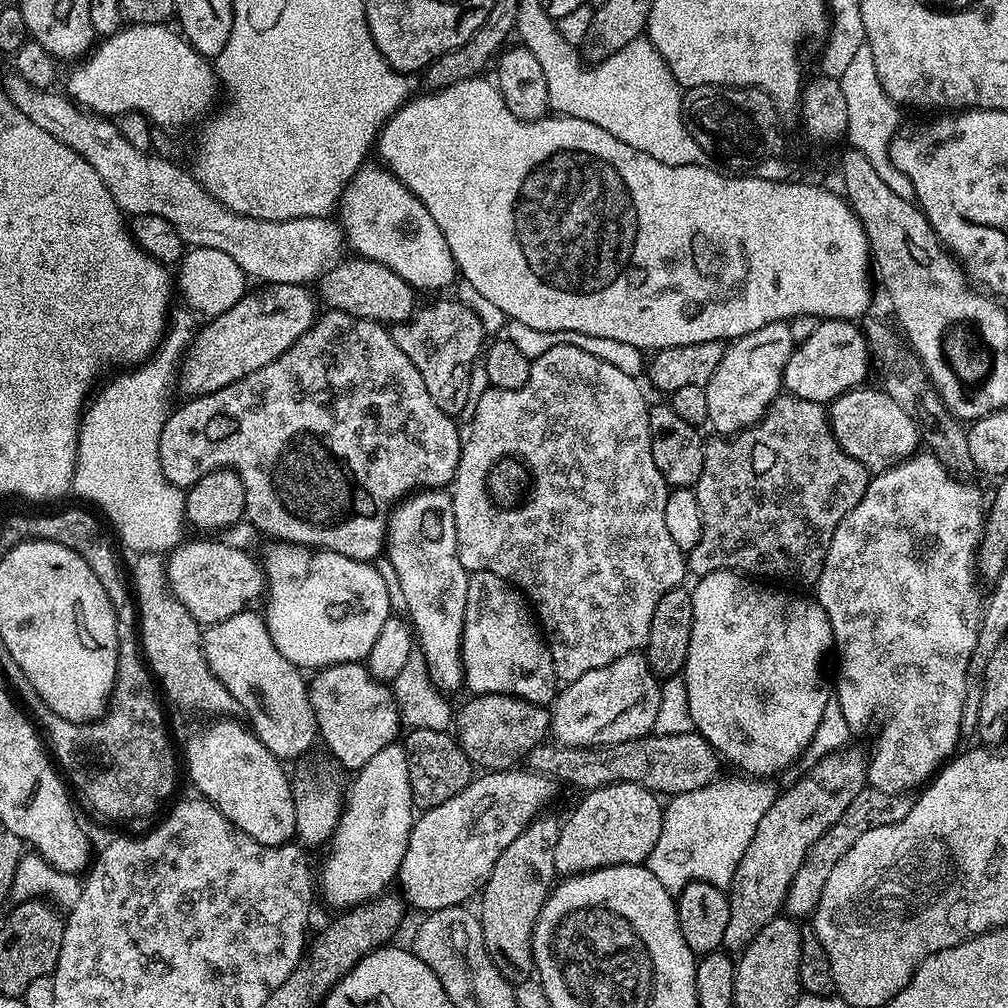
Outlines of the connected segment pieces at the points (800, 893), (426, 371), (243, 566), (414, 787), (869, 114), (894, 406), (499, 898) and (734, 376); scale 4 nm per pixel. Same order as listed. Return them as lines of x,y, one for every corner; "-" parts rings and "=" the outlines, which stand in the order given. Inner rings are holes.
865,786
862,791
859,791
854,801
850,802
843,817
829,830
826,830
822,834
822,838
818,838
818,841
807,852
807,856
787,892
785,913
792,918
809,917
816,908
822,888
830,878
830,872
838,859
842,858
842,855
846,854
851,846
854,846
854,842
868,830
877,829
882,825
897,824
902,818
906,818
906,814
913,808
913,802
914,798
909,793
882,791
871,786
=
436,300
423,308
424,305
412,319
405,320
403,324
391,325
390,331
394,342
398,342
398,350
402,350
402,354
406,354
406,358
410,358
414,366
418,366
418,374
422,374
422,382
426,382
426,394
434,398
434,406
438,406
438,410
442,410
447,416
456,418
461,412
458,398
456,402
456,367
459,364
468,366
476,356
481,355
486,344
484,324
474,309
467,308
456,300
=
220,538
185,539
166,556
168,584
172,593
190,610
192,617
207,626
245,611
266,592
266,572
254,555
225,544
=
414,728
407,734
409,736
405,735
402,743
409,766
410,790
417,809
427,810
442,806
442,802
450,802
454,794
466,790
466,786
474,779
474,765
460,749
460,743
451,731
=
866,42
853,55
851,63
847,65
844,73
837,80
846,101
847,130
845,137
847,145
866,156
871,168
877,171
878,178
881,178
882,182
885,182
886,186
894,191
894,194
903,200
912,200
914,198
913,184
897,167
893,166
888,154
888,144
902,126
901,109
882,90
881,80
878,78
874,65
874,56
=
861,386
843,392
832,401
827,414
838,446
842,446
850,458
862,462
869,473
875,474
908,459
921,447
922,441
913,413
905,405
894,402
879,387
868,387
=
541,814
533,820
494,862
494,870
484,881
479,893
478,917
482,937
494,966
511,982
527,980
533,975
532,935
538,914
558,880
554,866
554,846
558,846
561,821
549,814
=
783,320
739,336
725,347
722,362
718,362
718,370
714,370
714,378
704,385
708,424
716,431
713,433
731,438
763,418
784,388
784,371
793,347
790,326

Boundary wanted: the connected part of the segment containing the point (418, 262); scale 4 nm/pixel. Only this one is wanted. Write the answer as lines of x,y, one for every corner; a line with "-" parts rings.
362,166
354,174
352,181
340,196
338,205
338,223
344,229
347,247
352,248
357,257
374,262
382,262
382,266
390,266
394,274
398,274
414,290
425,288
428,292
436,292
439,288
448,288
458,280
456,263
450,254
450,246
446,246
446,238
430,212
422,202
402,183
394,173
383,166
368,168

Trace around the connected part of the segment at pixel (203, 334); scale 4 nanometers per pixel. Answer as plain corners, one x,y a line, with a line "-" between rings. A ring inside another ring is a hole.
303,284
256,286
253,292
252,289
245,291
244,297
234,306
230,306
230,310
211,317
205,323
208,325
205,328
203,325
199,329
187,349
186,355
178,365
179,391
184,391
183,395
188,398
217,392
222,390
222,386
230,386
230,382
238,382
238,378
246,378
246,374
254,374
254,370
262,370
262,366
274,362
274,358
278,358
286,350
290,350
290,346
294,346
294,342
298,342
298,338
302,338
302,334
306,334
306,330
310,330
310,326
318,315
317,297
313,293
312,297
307,292
308,290

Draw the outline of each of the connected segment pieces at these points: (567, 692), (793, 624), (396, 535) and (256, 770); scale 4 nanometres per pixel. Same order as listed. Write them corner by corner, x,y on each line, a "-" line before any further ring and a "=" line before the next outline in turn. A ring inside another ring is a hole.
639,651
622,654
622,658
565,683
550,705
550,732
555,743
594,748
649,735
662,709
660,684
650,670
647,655
=
718,570
711,572
705,576
699,577
695,581
696,585
691,585
690,591
692,594
692,629
690,630
690,650
686,654
686,662
684,663
684,670
682,673
682,688
686,692
686,698
690,704
690,718
692,719
692,727
695,731
700,733
702,738
706,738
710,742
712,749
716,751
725,761
728,760
736,768
741,768
743,775
748,778
772,778
775,777
775,772
780,772
783,768
791,766
795,760
799,761
803,757
804,751
808,749
808,744
814,738
814,730
818,730
818,722
822,722
822,710
826,710
826,702
830,699
830,684
824,681
824,672
820,669
820,663
824,660
824,651
833,647
832,642
832,627
830,626
830,618
826,614
826,610
822,610
822,606
816,599
808,594
800,594
804,596
791,596
791,591
780,590
784,592
775,592
775,587
765,586
763,583
757,582
755,579
749,578
738,572
729,572
728,570
=
420,490
400,501
388,517
386,560
392,564
405,599
407,619
414,629
418,652
424,656
429,676
445,694
464,688
464,667
460,657
462,630
466,618
466,590
469,573
458,558
458,538
454,526
452,497
444,490
=
222,718
213,721
214,724
208,724
205,728
194,733
188,740
184,752
182,748
182,760
188,763
188,776
192,779
192,784
197,788
199,795
210,801
220,813
225,816
229,822
238,830
242,830
246,834
250,834
250,838
254,838
258,842
262,842
266,846
278,846
279,844
289,843
296,835
296,823
294,822
294,798
292,797
292,782
289,773
284,773
285,765
270,750
266,750
266,746
262,746
260,739
256,737
256,733
251,727
240,725
241,721
236,718

